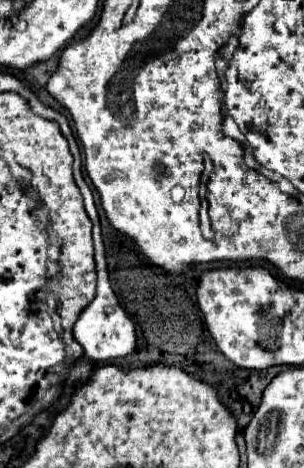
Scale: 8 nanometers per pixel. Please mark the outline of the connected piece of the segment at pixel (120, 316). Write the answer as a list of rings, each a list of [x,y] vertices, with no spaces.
[[[56,111],[56,115],[48,115],[48,119],[56,119],[62,127],[62,133],[64,137],[68,139],[70,143],[70,153],[74,155],[74,179],[76,179],[76,185],[80,187],[82,191],[82,197],[84,197],[84,205],[86,205],[86,213],[88,217],[92,219],[94,223],[94,229],[92,229],[92,237],[94,237],[94,249],[96,249],[96,271],[98,271],[98,287],[96,287],[96,299],[90,303],[90,307],[86,307],[80,315],[80,319],[76,321],[74,325],[74,337],[76,341],[84,347],[86,351],[86,357],[94,359],[94,361],[110,361],[110,359],[120,359],[120,357],[126,357],[130,353],[136,351],[136,325],[132,321],[132,317],[126,313],[126,309],[118,303],[114,291],[112,291],[112,285],[110,285],[110,275],[108,275],[108,265],[106,265],[106,249],[104,249],[104,241],[102,241],[102,231],[100,231],[100,217],[98,217],[98,211],[96,211],[96,205],[94,205],[94,195],[88,187],[88,183],[84,181],[82,175],[82,158],[80,149],[78,149],[78,143],[72,135],[72,129],[68,125],[68,119]]]

